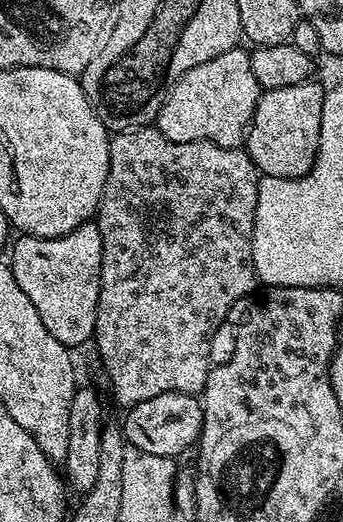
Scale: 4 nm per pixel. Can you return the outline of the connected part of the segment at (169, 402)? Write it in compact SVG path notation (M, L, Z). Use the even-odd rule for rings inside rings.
M165 392L130 407L127 419L121 422L123 437L128 446L135 446L143 452L153 452L153 456L178 459L187 449L194 447L203 430L203 404L194 394Z

